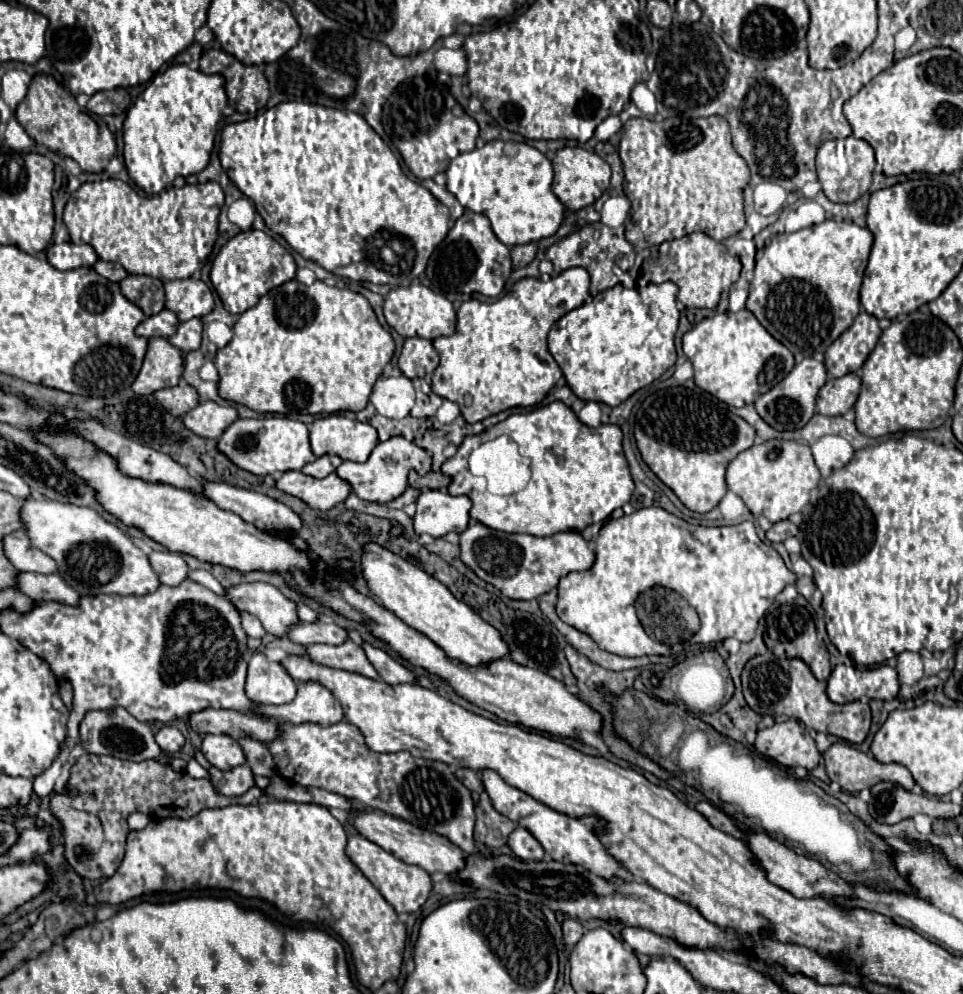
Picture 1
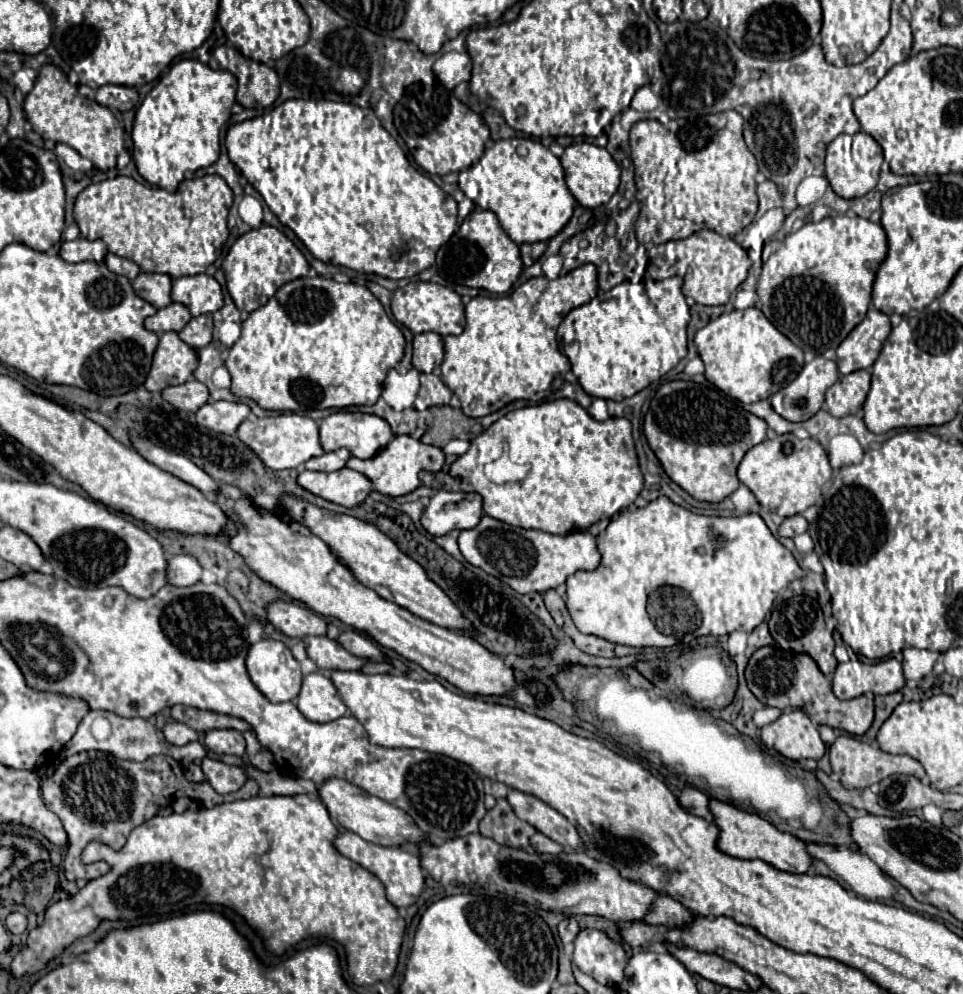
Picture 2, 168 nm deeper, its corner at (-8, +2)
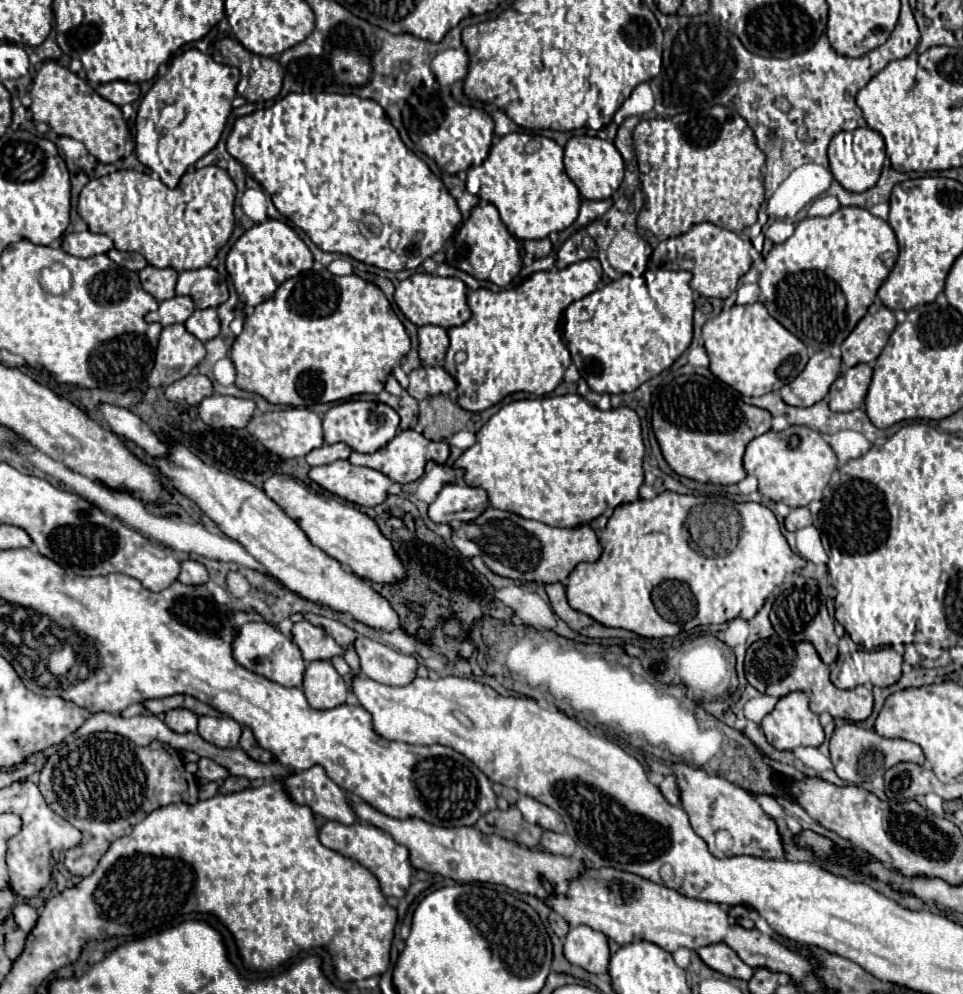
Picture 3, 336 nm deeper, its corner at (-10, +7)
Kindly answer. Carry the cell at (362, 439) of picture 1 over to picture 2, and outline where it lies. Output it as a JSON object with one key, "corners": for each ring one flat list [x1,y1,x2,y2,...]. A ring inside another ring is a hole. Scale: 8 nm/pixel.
{"corners":[[334,412,320,422,320,444,324,452,348,448,356,458,372,458,392,436,388,422,374,414]]}

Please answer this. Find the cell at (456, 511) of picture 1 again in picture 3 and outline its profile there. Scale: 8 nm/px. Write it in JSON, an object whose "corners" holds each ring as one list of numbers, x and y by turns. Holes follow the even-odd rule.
{"corners":[[444,485,438,499,428,507,428,515,436,523,472,521,488,507,486,491,468,485]]}

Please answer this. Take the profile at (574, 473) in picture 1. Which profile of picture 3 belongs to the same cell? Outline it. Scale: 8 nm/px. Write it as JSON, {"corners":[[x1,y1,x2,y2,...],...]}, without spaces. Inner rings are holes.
{"corners":[[560,395,560,397,542,397,542,399,524,399,524,401,512,401,508,405,504,405,496,415,492,415,488,419,488,423,476,433,476,443,466,449,454,463,454,467,460,467,466,471,464,479,468,485,472,487,482,487,488,493,488,501,494,509,502,509,502,511,512,511,524,519,534,519,534,521,542,521,546,525,552,527,576,527,576,525,584,525,590,523,592,519,600,517,606,509,614,509,622,503,632,503,638,499,638,489,644,483,644,469,642,469,642,461,644,461,644,441,642,441,642,429,640,429,640,417,636,415,636,411,632,411,630,407,618,407,618,409,610,409,610,411,600,411,598,407,590,405,582,395]]}

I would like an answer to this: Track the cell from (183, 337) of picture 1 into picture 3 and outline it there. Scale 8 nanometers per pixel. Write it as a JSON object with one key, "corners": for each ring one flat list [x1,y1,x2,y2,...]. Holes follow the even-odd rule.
{"corners":[[196,309,184,325,200,341,210,341,220,333,220,319,216,309]]}

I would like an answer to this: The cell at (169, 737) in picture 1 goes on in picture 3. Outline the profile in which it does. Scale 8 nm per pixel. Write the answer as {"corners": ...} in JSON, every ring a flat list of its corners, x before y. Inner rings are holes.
{"corners":[[172,709,166,713,164,723,176,733,196,733,198,715,194,715,190,709]]}

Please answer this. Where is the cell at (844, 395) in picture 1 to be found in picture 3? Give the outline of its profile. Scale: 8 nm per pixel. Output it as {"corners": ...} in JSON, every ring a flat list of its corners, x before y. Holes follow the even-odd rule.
{"corners":[[860,363,856,367,846,369,830,387,828,405,832,411,856,411,864,405,864,397,868,393,872,381,872,365]]}

